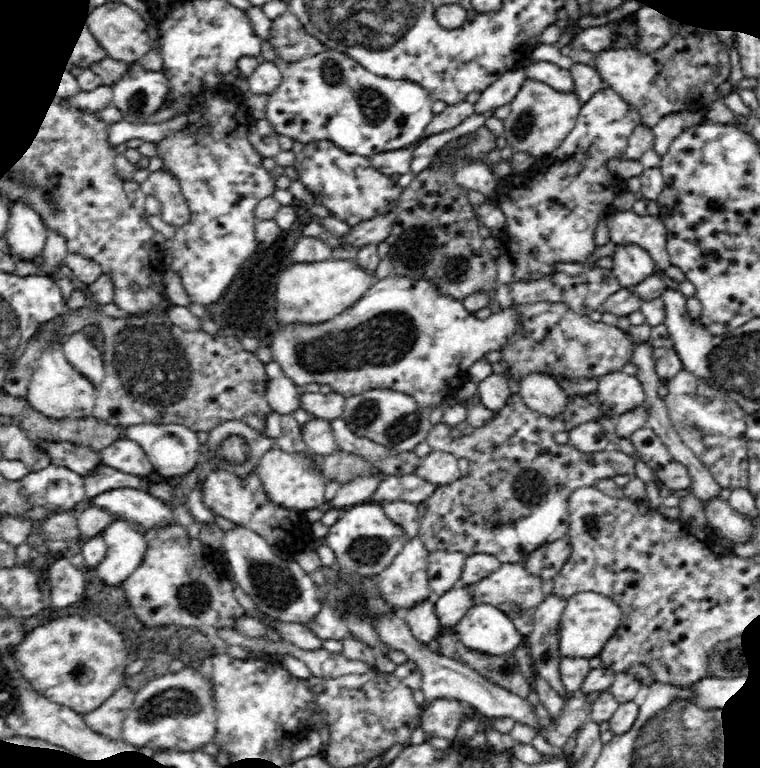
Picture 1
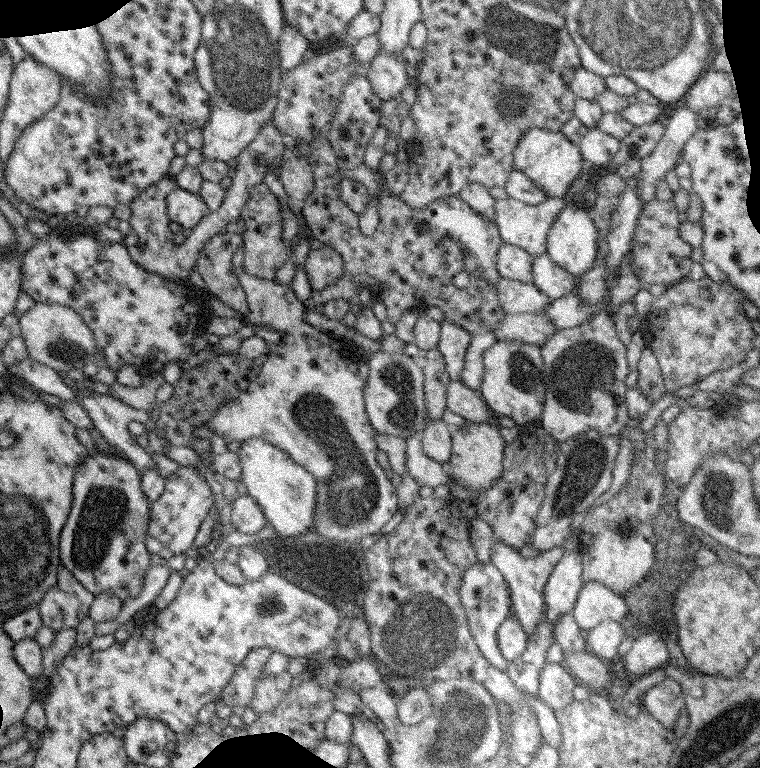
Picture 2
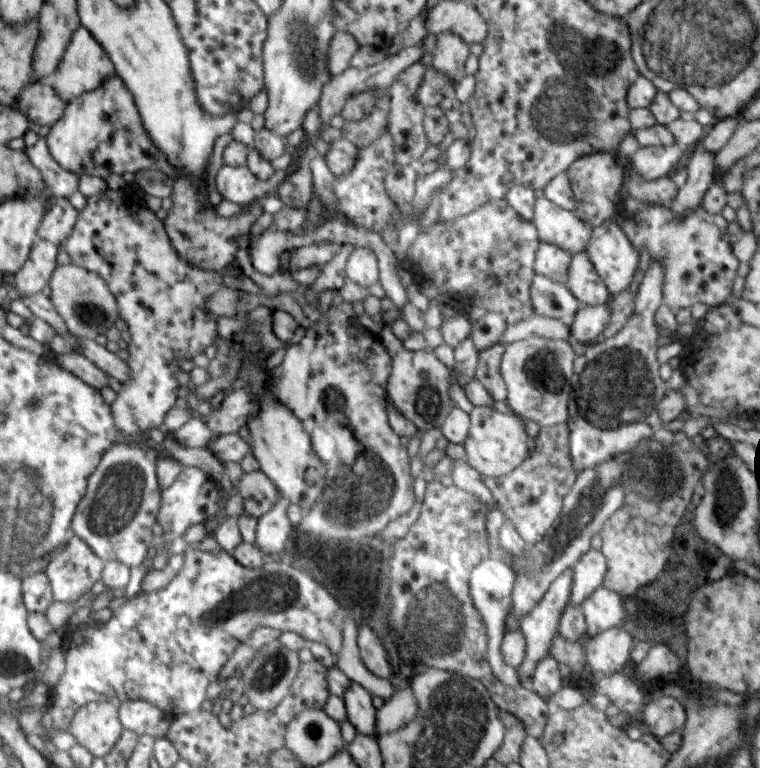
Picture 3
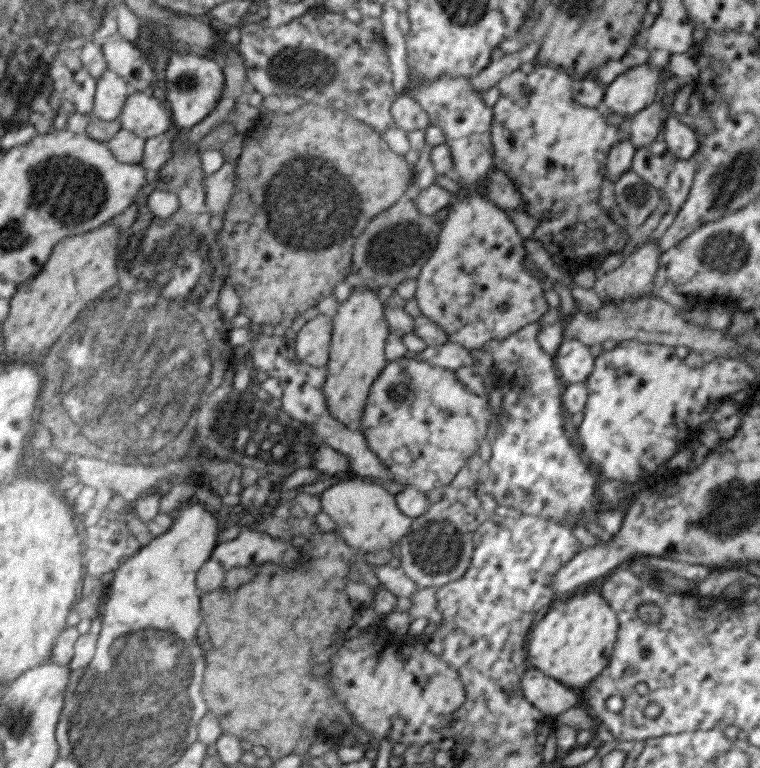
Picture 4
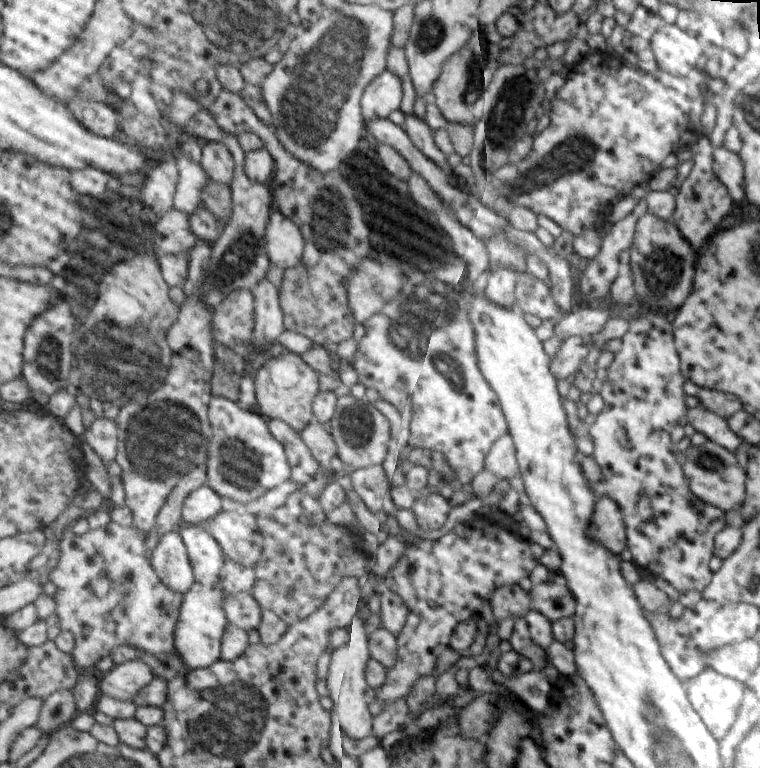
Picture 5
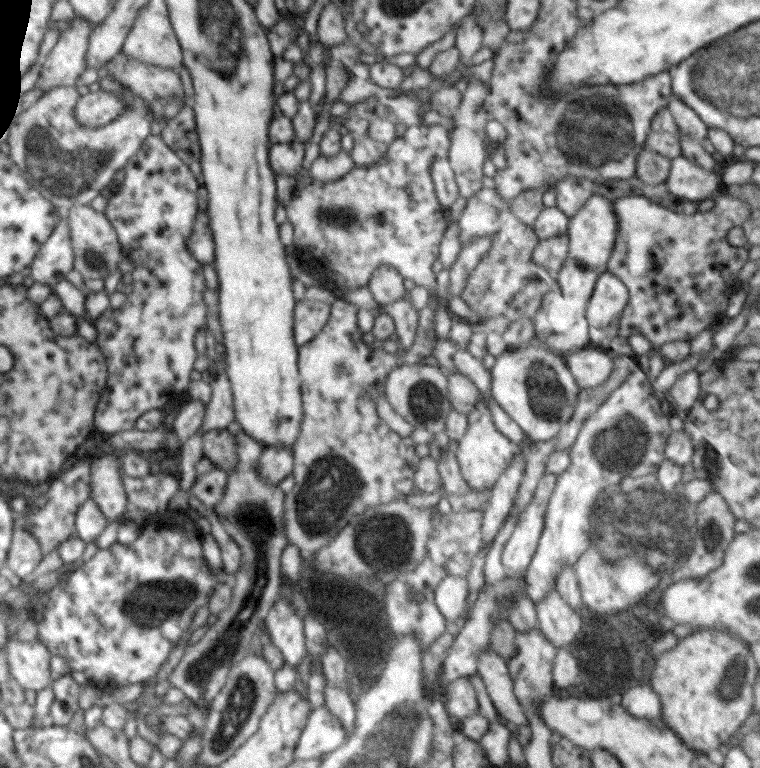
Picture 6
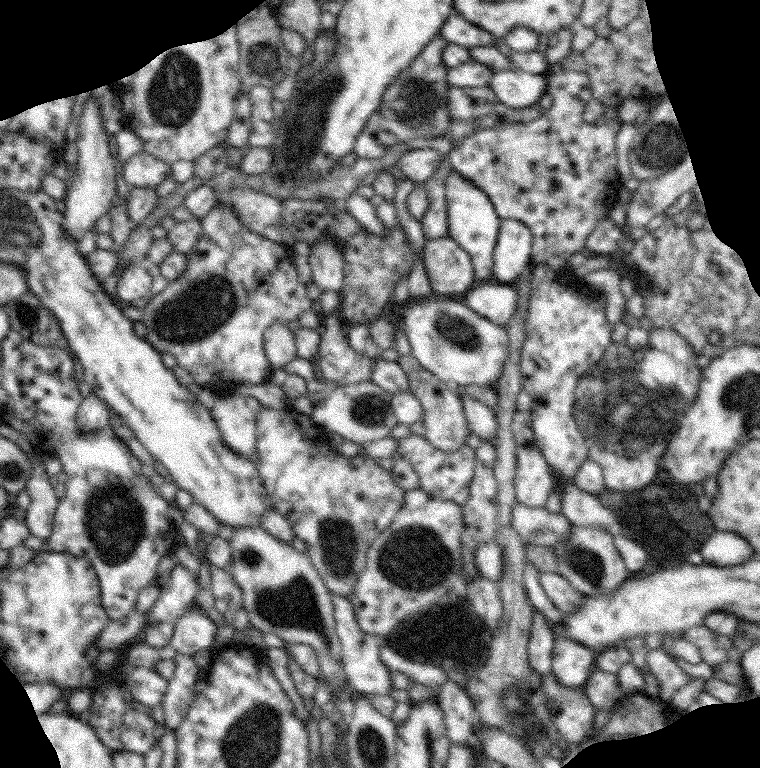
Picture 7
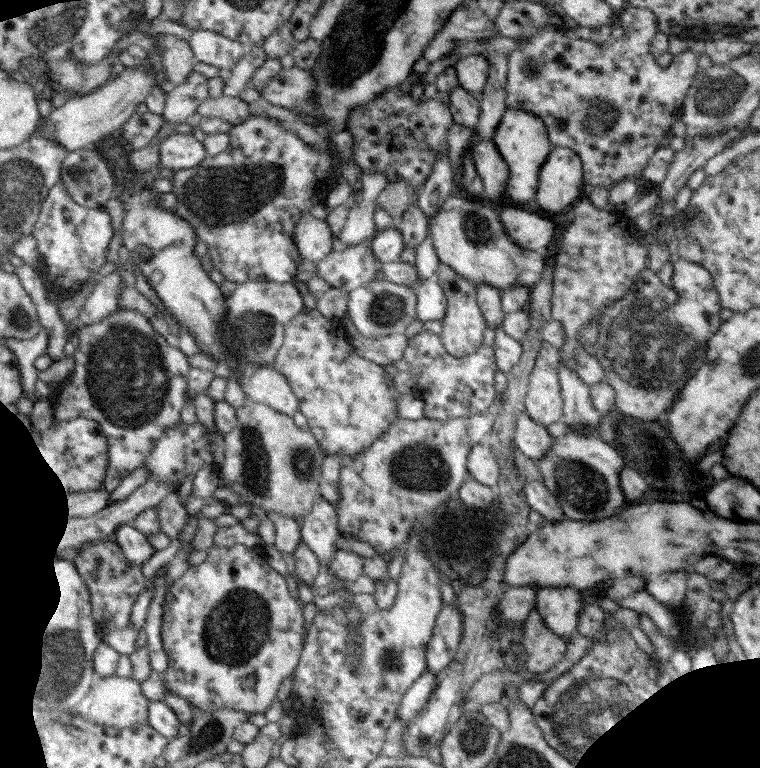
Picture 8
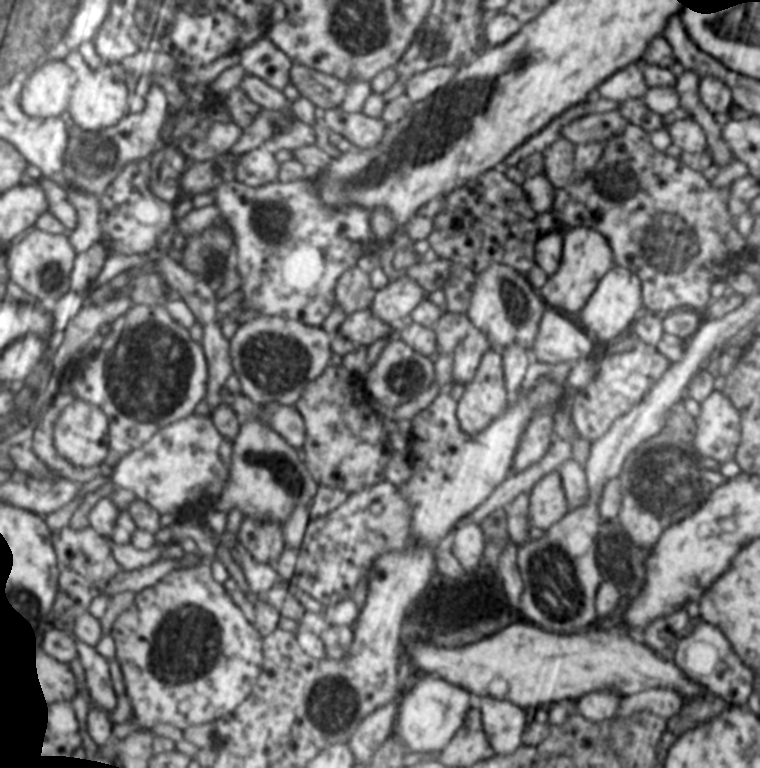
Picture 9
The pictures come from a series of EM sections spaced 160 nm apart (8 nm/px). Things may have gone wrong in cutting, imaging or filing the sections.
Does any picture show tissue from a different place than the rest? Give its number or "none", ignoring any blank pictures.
4

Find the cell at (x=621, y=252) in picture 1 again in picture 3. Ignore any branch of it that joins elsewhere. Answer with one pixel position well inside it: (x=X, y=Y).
(x=238, y=185)

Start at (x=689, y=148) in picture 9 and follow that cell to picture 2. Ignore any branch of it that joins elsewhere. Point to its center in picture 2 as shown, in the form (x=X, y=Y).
(x=598, y=149)

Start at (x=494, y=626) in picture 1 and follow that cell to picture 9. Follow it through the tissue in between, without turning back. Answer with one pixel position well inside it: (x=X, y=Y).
(x=617, y=300)

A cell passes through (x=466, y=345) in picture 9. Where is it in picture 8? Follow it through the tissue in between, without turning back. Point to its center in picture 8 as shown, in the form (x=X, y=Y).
(x=432, y=303)

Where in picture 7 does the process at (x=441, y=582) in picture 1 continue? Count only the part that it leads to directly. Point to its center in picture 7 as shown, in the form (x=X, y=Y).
(x=450, y=271)

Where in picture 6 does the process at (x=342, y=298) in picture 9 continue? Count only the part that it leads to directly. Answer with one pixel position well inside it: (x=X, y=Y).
(x=387, y=284)

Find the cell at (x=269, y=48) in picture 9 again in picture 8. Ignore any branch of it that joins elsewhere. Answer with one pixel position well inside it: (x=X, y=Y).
(x=179, y=60)

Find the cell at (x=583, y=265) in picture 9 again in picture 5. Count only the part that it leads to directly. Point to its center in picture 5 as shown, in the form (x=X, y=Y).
(x=201, y=621)

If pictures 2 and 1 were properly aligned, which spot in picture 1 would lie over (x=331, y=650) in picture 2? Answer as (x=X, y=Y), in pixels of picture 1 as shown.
(x=169, y=276)

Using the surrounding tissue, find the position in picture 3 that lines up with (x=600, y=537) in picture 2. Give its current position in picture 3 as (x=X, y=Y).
(x=621, y=552)

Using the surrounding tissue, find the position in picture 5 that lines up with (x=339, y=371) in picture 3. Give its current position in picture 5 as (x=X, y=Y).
(x=442, y=413)

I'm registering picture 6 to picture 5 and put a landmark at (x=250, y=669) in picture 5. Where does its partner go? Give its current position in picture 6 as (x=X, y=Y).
(x=562, y=174)

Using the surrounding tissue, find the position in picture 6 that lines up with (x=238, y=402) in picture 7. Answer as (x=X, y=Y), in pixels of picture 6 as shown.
(x=313, y=313)

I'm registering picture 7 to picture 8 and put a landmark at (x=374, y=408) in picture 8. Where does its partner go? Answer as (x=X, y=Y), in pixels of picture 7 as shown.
(x=357, y=507)

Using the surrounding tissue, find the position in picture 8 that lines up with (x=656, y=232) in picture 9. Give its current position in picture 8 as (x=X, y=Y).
(x=578, y=105)

